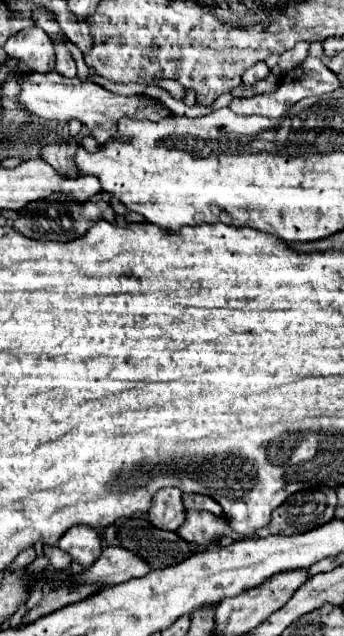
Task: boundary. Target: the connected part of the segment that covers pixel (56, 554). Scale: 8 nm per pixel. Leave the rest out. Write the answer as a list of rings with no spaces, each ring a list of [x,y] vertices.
[[[46,546],[46,556],[50,558],[50,564],[54,570],[68,570],[72,564],[72,558],[58,546]]]

